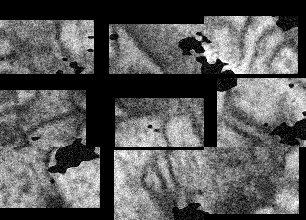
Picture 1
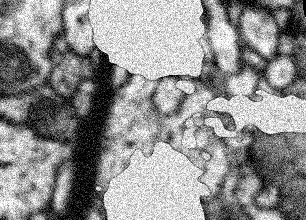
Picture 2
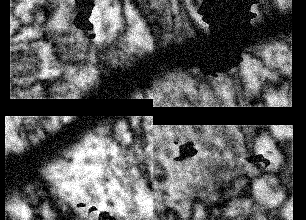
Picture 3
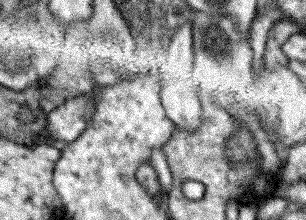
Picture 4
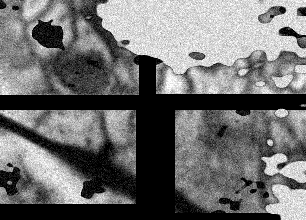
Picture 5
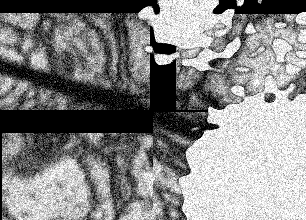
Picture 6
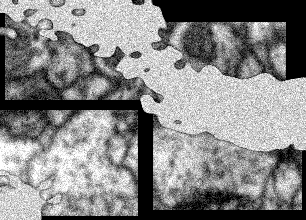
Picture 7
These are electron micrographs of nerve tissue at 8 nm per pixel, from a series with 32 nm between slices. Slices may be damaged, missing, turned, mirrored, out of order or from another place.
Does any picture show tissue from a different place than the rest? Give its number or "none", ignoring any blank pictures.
6

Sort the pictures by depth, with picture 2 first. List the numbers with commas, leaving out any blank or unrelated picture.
2, 7, 5, 3, 1, 4

